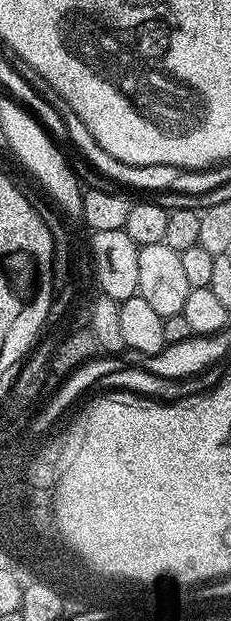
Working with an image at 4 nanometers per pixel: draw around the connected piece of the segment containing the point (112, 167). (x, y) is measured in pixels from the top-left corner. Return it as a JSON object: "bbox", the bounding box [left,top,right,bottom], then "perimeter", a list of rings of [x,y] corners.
{"bbox":[23,67,182,194],"perimeter":[[[26,67],[23,75],[27,83],[32,84],[33,88],[41,96],[42,100],[60,112],[63,125],[66,127],[65,136],[67,140],[77,147],[76,151],[89,164],[92,171],[97,172],[107,179],[113,179],[119,186],[125,184],[129,188],[142,188],[145,194],[153,194],[149,192],[161,192],[164,188],[177,188],[181,184],[182,169],[171,166],[170,164],[156,164],[155,166],[139,166],[138,164],[128,164],[127,162],[119,162],[119,158],[111,158],[111,154],[107,154],[107,150],[103,150],[103,146],[99,146],[99,142],[95,142],[95,138],[91,138],[91,130],[87,130],[87,125],[80,120],[79,114],[75,114],[75,110],[69,108],[67,98],[63,98],[63,94],[59,94],[59,90],[55,90],[55,86],[51,86],[51,82],[47,82],[47,78],[37,75],[37,71],[33,68]]]}

